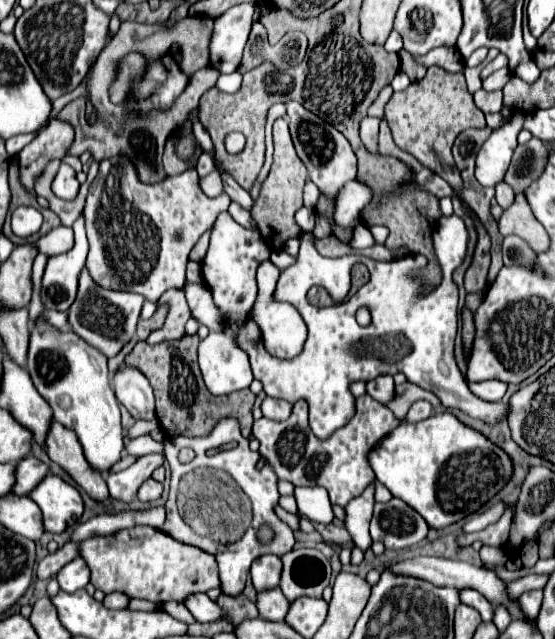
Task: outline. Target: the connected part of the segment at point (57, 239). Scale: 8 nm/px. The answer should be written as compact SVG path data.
M66 226L54 228L46 236L42 236L42 238L36 240L38 252L46 254L48 258L52 258L56 254L62 254L62 252L68 252L72 246L74 246L74 234Z

